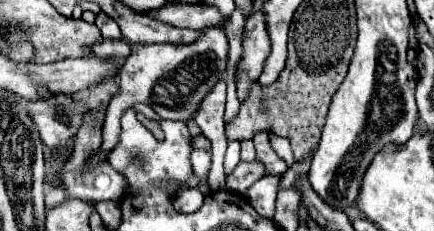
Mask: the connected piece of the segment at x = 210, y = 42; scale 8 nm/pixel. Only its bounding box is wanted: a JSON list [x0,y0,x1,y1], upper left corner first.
[94,26,228,158]

